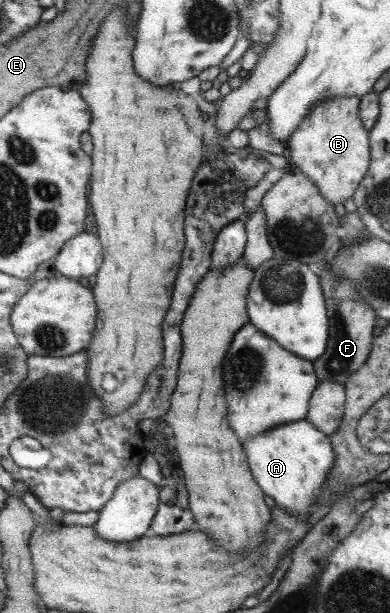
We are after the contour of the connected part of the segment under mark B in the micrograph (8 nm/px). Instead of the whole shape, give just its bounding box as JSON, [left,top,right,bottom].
[285,97,368,206]

